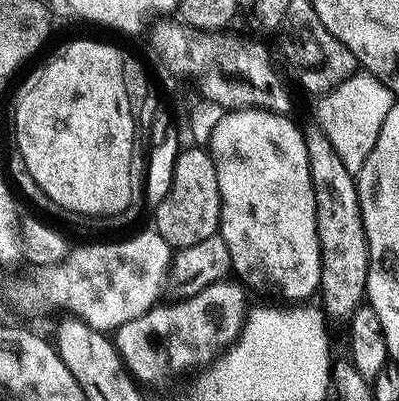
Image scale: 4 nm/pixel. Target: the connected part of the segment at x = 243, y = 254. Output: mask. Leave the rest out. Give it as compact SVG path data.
M233 109L223 113L222 118L216 124L210 141L208 143L208 151L214 160L217 172L217 186L220 187L221 196L221 222L219 224L219 233L224 238L224 242L228 246L228 254L230 255L230 267L233 275L246 276L251 272L258 280L263 280L266 284L275 284L288 299L294 300L290 302L306 302L310 295L319 291L322 272L322 256L321 246L318 244L317 232L317 214L316 214L316 198L313 192L313 182L310 181L308 154L305 152L305 140L301 127L297 126L288 119L283 113L271 112L261 109Z

